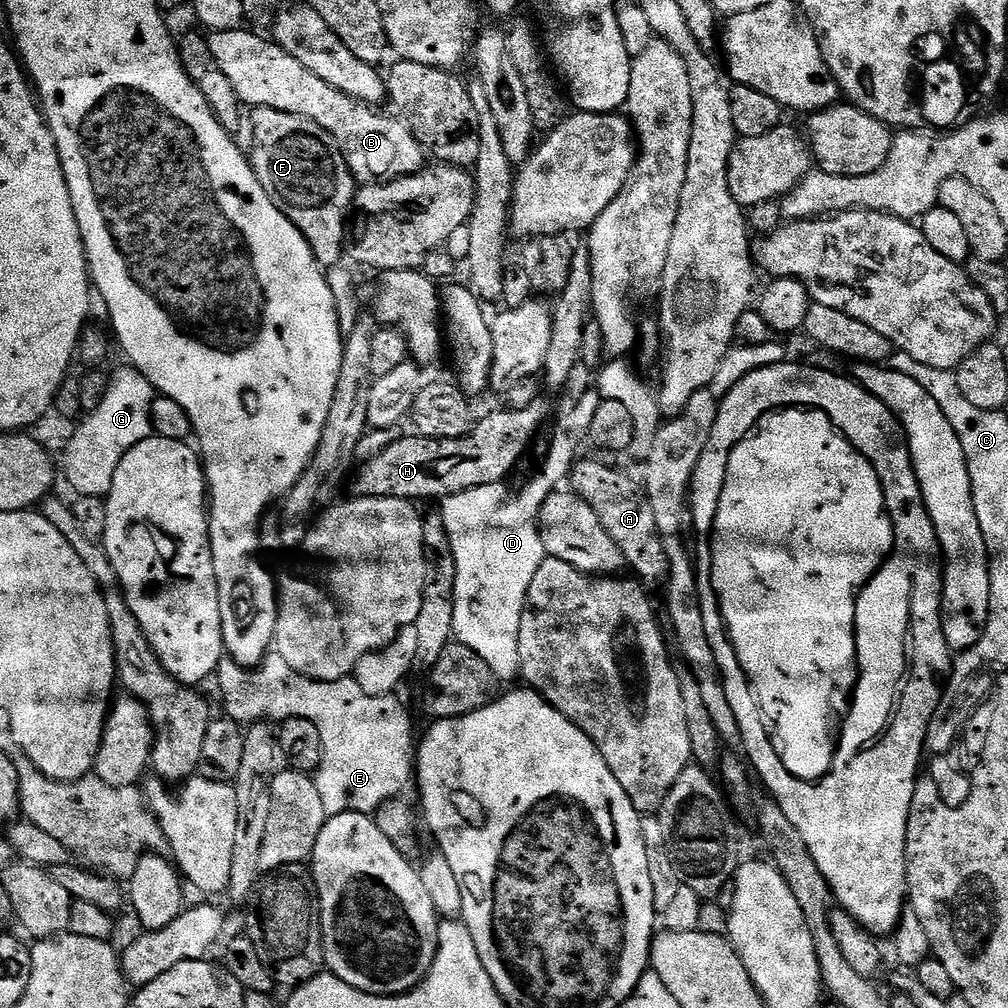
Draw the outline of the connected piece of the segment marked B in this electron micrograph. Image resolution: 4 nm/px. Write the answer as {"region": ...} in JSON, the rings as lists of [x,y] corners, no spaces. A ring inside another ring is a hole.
{"region":[[[244,26],[222,29],[208,36],[214,67],[230,78],[241,105],[273,108],[310,118],[310,122],[322,126],[322,130],[334,138],[357,181],[380,182],[388,177],[411,175],[425,167],[426,149],[403,119],[387,116],[379,107],[342,94],[342,90],[330,86],[330,82],[322,82],[318,74],[306,70],[298,58],[290,58],[275,40],[246,29]]]}

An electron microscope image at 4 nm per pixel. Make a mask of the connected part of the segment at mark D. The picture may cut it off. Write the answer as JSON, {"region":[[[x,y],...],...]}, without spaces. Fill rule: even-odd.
{"region":[[[591,390],[569,403],[569,408],[556,420],[556,429],[548,444],[548,457],[540,473],[530,477],[517,496],[508,496],[503,483],[486,484],[445,496],[441,503],[444,505],[439,505],[458,570],[454,586],[454,636],[459,643],[470,646],[495,675],[514,672],[520,676],[518,634],[522,614],[530,582],[546,563],[538,523],[540,511],[549,494],[557,491],[563,480],[565,483],[569,479],[572,466],[581,455],[580,447],[590,437],[590,422],[600,402],[599,393]]]}

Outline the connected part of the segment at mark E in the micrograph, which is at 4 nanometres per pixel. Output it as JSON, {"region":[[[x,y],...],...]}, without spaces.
{"region":[[[274,650],[269,651],[268,655],[259,666],[254,668],[243,668],[236,660],[225,658],[220,661],[214,673],[214,681],[220,687],[220,696],[224,699],[224,712],[223,715],[229,720],[237,722],[241,726],[251,725],[253,722],[268,721],[279,722],[286,718],[306,718],[310,722],[314,722],[314,726],[318,726],[318,735],[322,738],[322,762],[319,768],[314,773],[316,781],[316,789],[318,790],[318,798],[322,798],[322,806],[319,811],[325,817],[337,816],[338,814],[346,814],[347,812],[362,812],[365,814],[374,814],[380,808],[380,803],[383,800],[390,800],[399,797],[403,792],[402,790],[407,786],[409,780],[414,776],[414,740],[412,744],[412,724],[410,716],[405,706],[396,698],[397,695],[391,694],[389,696],[375,697],[366,694],[362,690],[358,682],[353,678],[345,678],[343,680],[312,680],[308,676],[295,672],[294,669],[282,659]]]}

